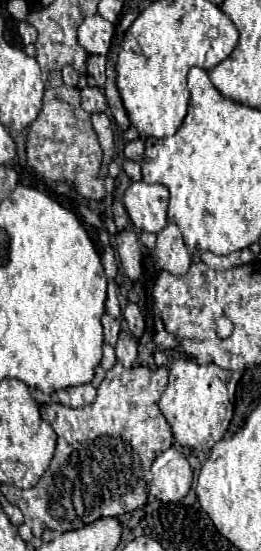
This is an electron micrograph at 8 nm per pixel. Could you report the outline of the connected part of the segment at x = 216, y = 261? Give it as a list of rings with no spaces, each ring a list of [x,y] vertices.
[[[204,252],[200,258],[204,260],[204,264],[208,264],[208,266],[214,268],[214,270],[226,270],[226,268],[232,268],[232,266],[238,266],[238,264],[240,264],[240,254],[216,256],[216,254],[212,254],[212,252]]]

